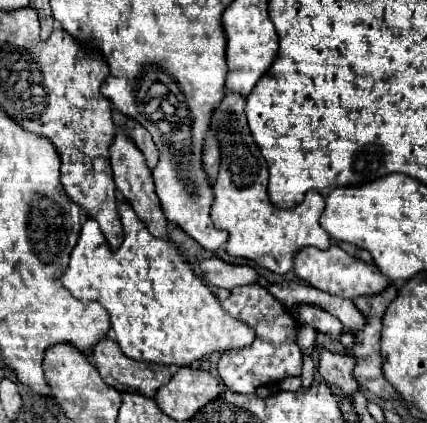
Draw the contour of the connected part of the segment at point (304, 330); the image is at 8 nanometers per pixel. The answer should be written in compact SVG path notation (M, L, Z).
M301 325L297 335L297 344L303 354L310 355L315 346L317 332L309 325Z

